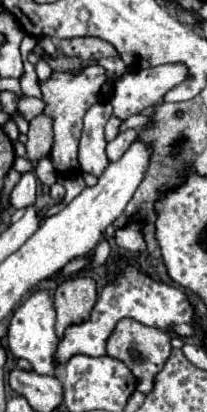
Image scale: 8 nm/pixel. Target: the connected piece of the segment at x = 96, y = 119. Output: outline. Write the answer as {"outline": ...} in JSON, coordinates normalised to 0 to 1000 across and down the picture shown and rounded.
{"outline":[[[454,252],[406,282],[406,316],[386,335],[377,393],[386,413],[483,427],[522,403],[522,379],[502,369],[502,306],[541,282],[541,252]]]}

